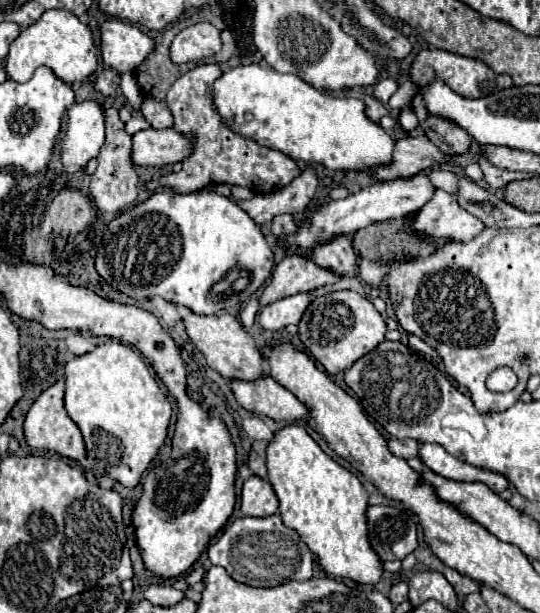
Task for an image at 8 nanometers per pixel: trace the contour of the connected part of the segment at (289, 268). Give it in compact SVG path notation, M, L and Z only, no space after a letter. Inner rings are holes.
M289 255L273 269L271 281L263 287L261 293L261 305L269 305L289 295L307 293L323 285L333 285L339 279L341 275L315 265L315 261L311 261L309 257Z

